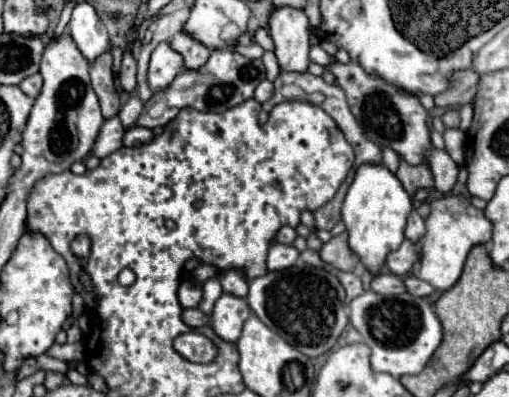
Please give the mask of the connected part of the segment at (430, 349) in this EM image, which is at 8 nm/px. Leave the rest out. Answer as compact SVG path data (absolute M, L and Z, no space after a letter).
M370 290L350 302L350 324L360 332L362 342L372 350L370 364L374 372L386 372L394 378L418 374L442 342L442 326L432 306L424 298L408 298L410 300L404 300L404 296L382 296Z

